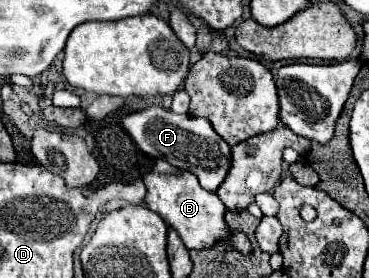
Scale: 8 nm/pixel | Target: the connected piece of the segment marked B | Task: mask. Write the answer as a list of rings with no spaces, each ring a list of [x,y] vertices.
[[[160,159],[154,163],[152,171],[144,177],[144,185],[148,189],[144,203],[152,211],[156,211],[170,227],[174,227],[178,231],[180,239],[184,241],[184,245],[188,249],[206,249],[206,247],[214,247],[218,243],[228,243],[230,249],[238,251],[240,255],[244,255],[244,257],[252,255],[250,239],[244,237],[242,231],[234,231],[226,225],[224,203],[218,199],[218,195],[208,193],[192,173],[180,171]]]

